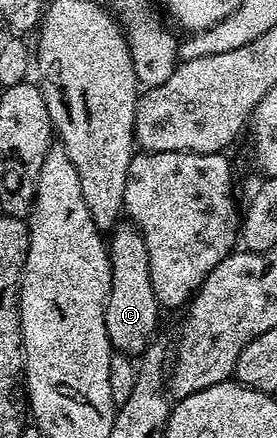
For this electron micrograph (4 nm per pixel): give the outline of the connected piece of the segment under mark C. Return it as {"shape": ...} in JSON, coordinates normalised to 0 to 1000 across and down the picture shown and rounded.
{"shape":[[[466,507],[430,509],[390,539],[397,580],[397,678],[383,685],[375,744],[412,804],[495,817],[560,774],[578,696],[549,662],[549,616],[534,616],[534,562],[505,525]]]}

